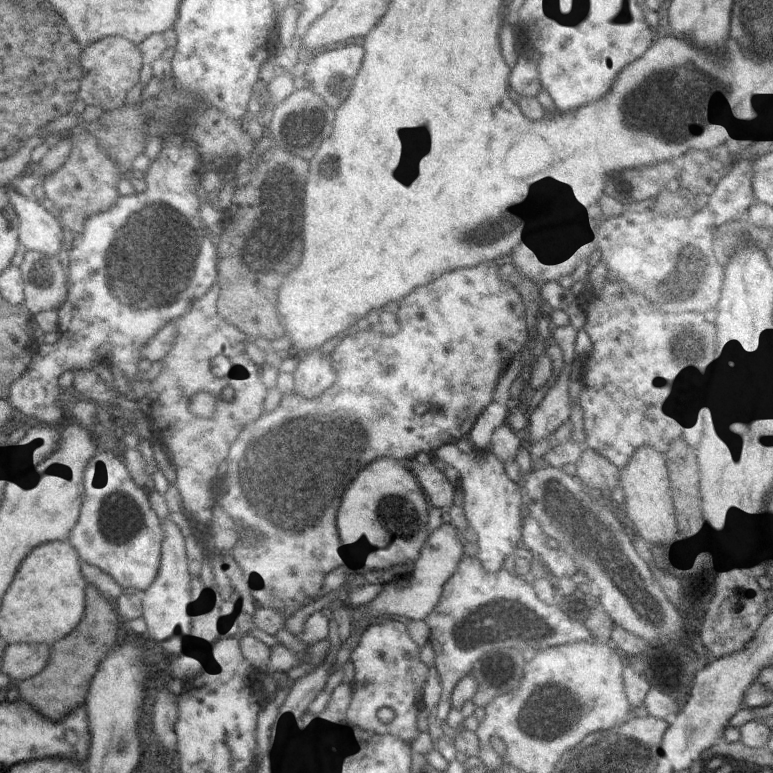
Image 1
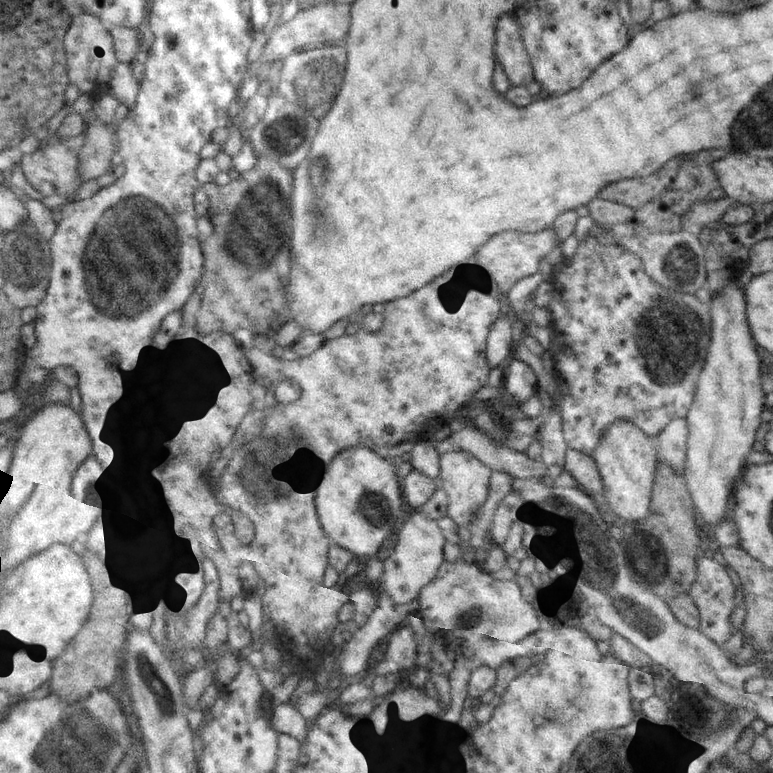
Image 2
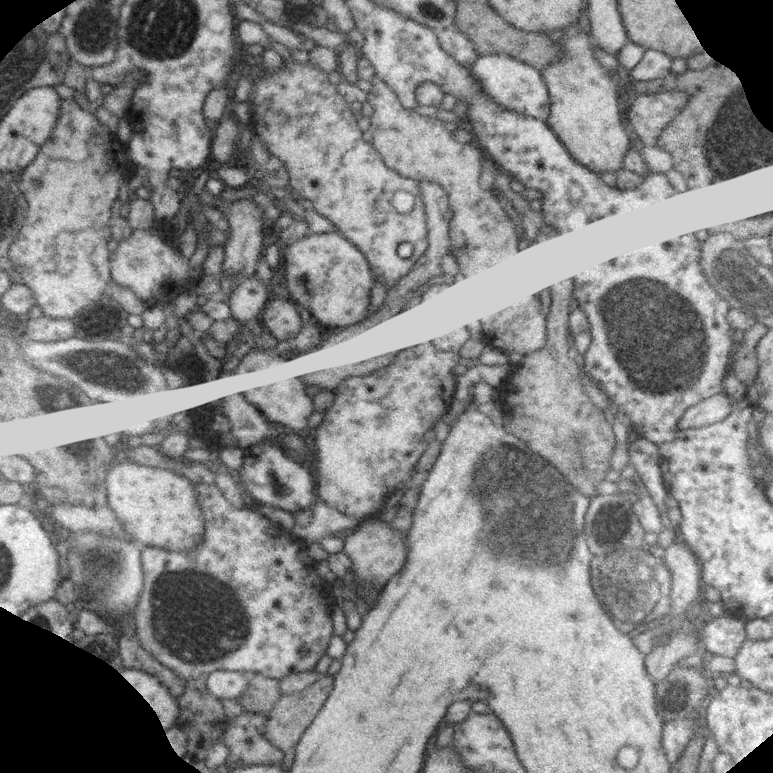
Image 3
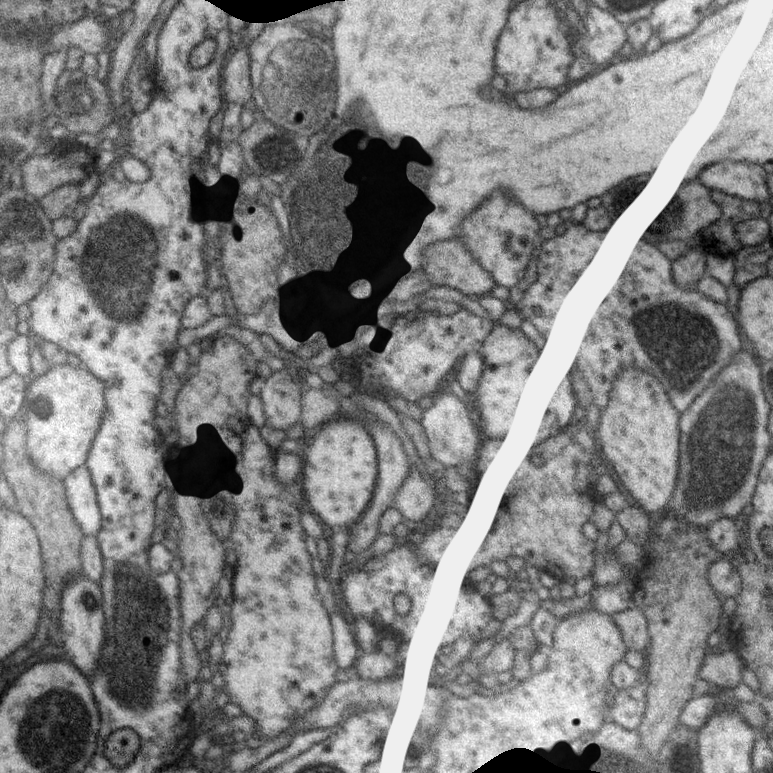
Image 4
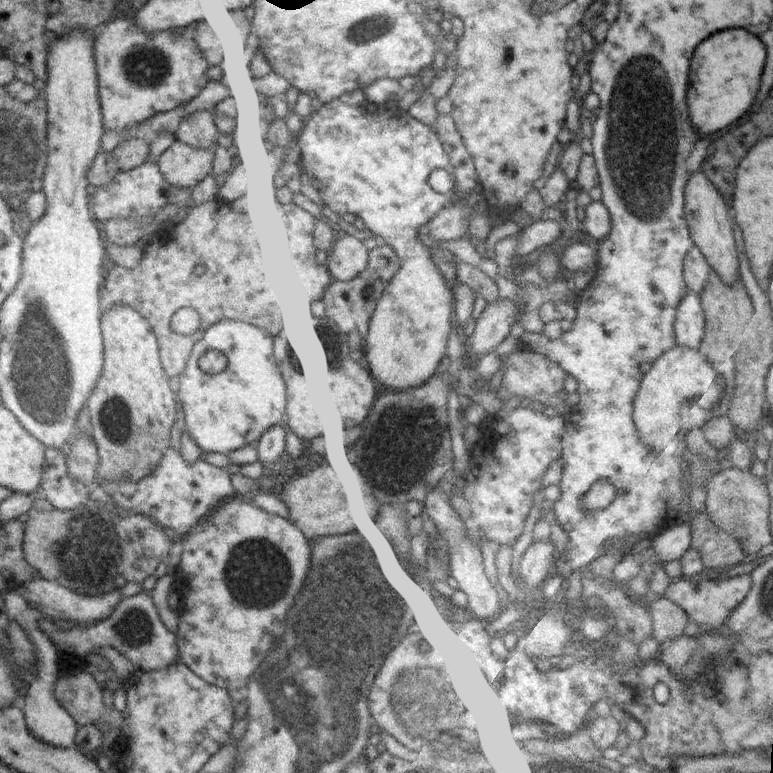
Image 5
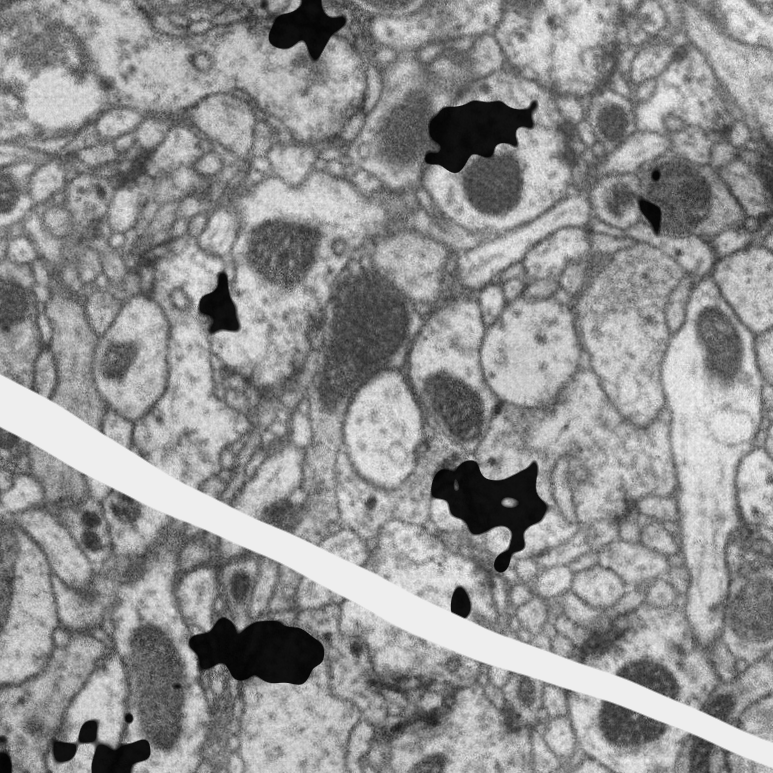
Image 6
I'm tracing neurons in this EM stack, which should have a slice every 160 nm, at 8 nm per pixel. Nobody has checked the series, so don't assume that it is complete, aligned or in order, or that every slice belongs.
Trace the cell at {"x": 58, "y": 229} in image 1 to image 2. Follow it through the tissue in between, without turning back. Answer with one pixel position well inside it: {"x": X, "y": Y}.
{"x": 5, "y": 205}

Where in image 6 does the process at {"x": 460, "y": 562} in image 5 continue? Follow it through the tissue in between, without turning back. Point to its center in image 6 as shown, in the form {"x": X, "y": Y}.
{"x": 294, "y": 162}

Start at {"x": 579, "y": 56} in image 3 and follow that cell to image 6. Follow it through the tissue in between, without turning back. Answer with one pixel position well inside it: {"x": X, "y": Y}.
{"x": 132, "y": 370}

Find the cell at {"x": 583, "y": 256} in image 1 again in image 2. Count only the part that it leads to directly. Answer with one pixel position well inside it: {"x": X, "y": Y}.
{"x": 509, "y": 257}

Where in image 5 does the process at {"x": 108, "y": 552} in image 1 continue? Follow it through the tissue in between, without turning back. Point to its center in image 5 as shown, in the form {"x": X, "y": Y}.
{"x": 689, "y": 320}

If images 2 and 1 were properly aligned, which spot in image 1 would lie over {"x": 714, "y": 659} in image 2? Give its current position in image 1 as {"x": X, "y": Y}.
{"x": 729, "y": 663}

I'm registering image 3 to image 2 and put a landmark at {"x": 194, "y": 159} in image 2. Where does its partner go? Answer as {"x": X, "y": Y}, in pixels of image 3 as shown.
{"x": 670, "y": 461}

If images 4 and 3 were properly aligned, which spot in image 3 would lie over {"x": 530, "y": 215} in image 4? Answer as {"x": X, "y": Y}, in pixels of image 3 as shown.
{"x": 373, "y": 622}

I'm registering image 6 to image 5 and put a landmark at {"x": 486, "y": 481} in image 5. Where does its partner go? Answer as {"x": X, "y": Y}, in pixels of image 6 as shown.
{"x": 285, "y": 291}

